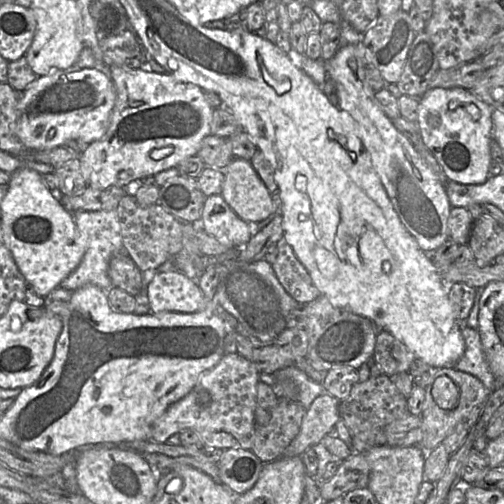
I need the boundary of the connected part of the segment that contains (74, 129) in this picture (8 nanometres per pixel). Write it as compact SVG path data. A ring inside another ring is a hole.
M72 67L52 71L37 77L20 93L16 135L26 148L34 151L50 150L70 140L88 145L105 135L115 100L114 84L106 70Z

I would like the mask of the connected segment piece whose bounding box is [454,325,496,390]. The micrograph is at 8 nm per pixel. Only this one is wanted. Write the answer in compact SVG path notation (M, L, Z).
M462 325L461 332L465 340L465 352L454 369L476 377L486 388L494 390L496 379L489 368L478 330Z

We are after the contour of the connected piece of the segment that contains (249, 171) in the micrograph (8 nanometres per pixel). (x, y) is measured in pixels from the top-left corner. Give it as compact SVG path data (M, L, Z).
M234 158L222 171L221 195L240 219L257 224L273 214L272 194L250 161Z

